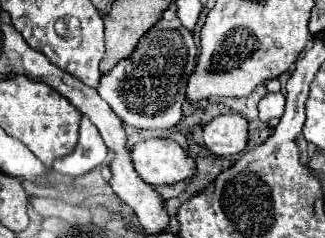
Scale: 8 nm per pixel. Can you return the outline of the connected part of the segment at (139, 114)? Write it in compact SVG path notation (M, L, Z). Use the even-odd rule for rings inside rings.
M160 20L156 22L156 26L152 26L150 34L152 36L146 34L142 38L138 50L134 50L130 58L118 62L108 74L100 78L98 94L128 126L142 130L172 128L182 118L186 78L196 64L194 34L186 30L180 20ZM148 40L154 42L154 48L148 46ZM128 60L130 60L130 68L128 68Z

